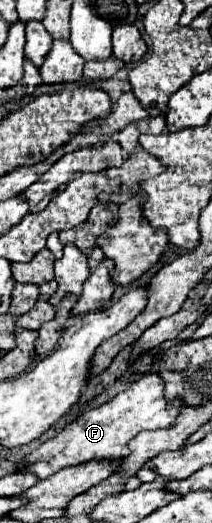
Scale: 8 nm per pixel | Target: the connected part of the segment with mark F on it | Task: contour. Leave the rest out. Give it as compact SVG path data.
M150 373L142 379L134 381L128 391L116 395L112 401L104 403L102 407L90 409L82 413L74 423L62 429L54 439L42 443L28 459L22 461L20 471L36 473L40 479L54 475L64 467L74 467L80 463L88 463L92 459L122 459L128 455L128 441L134 439L140 431L146 429L164 429L174 423L180 415L184 403L168 401L164 397L164 381L160 375Z

